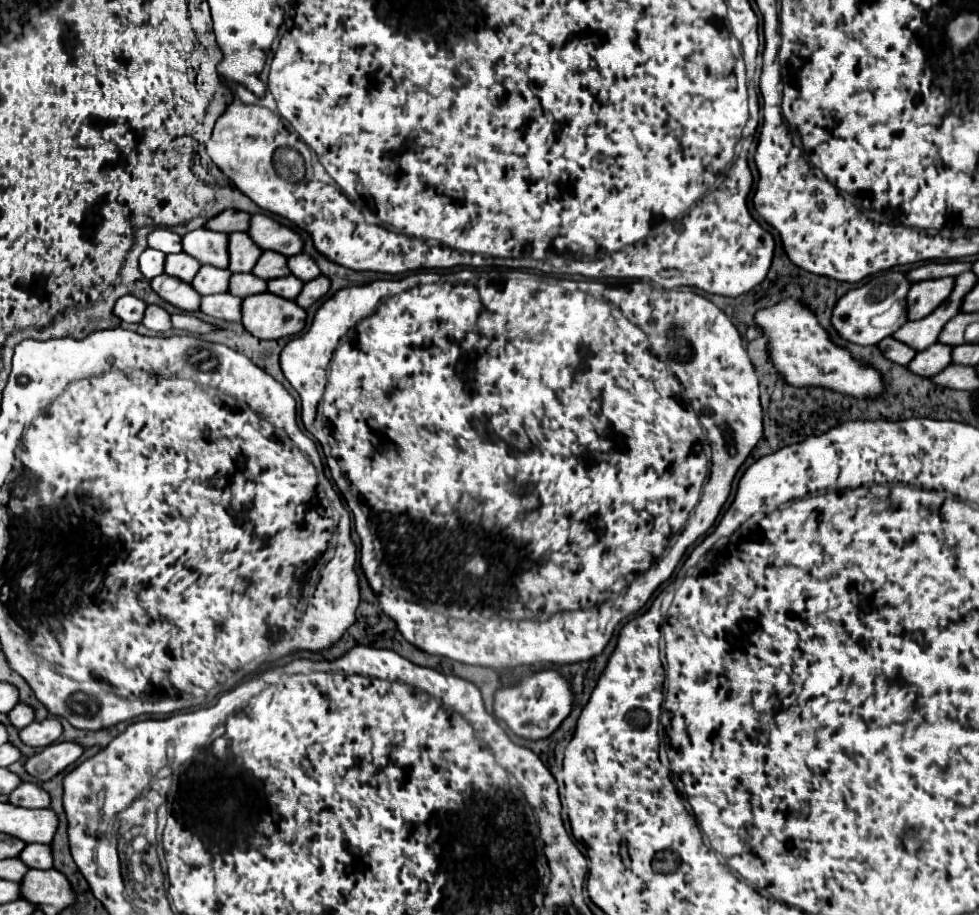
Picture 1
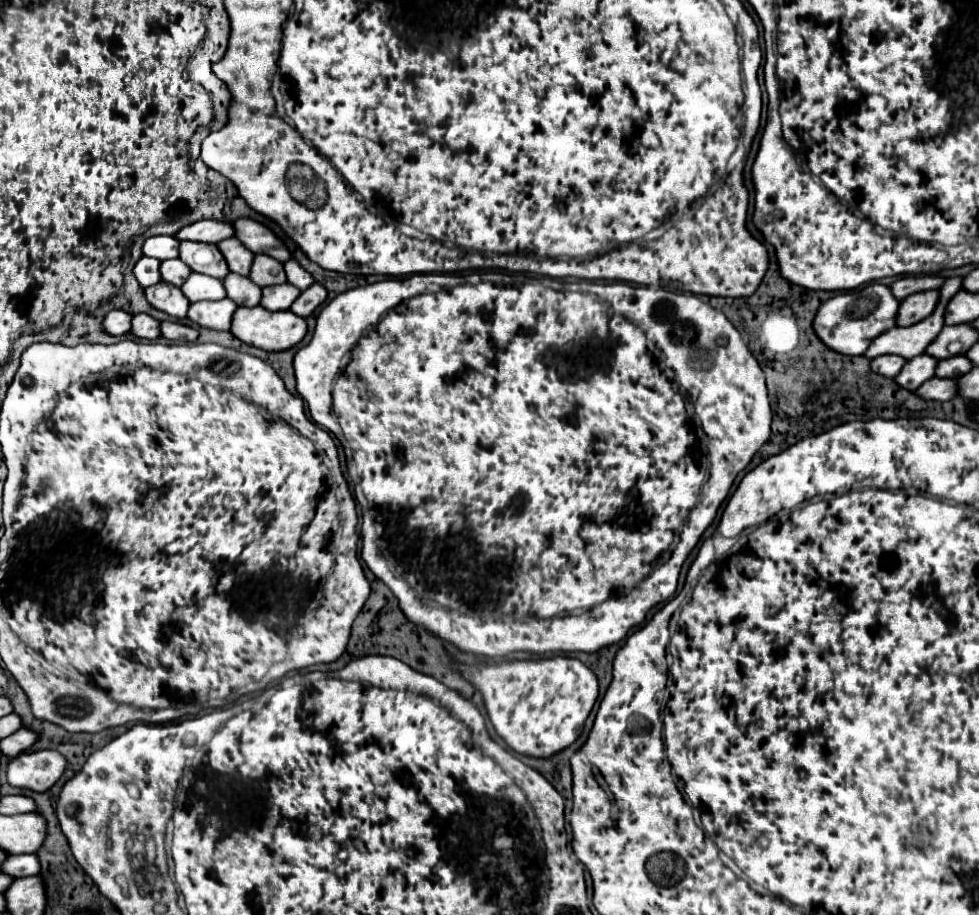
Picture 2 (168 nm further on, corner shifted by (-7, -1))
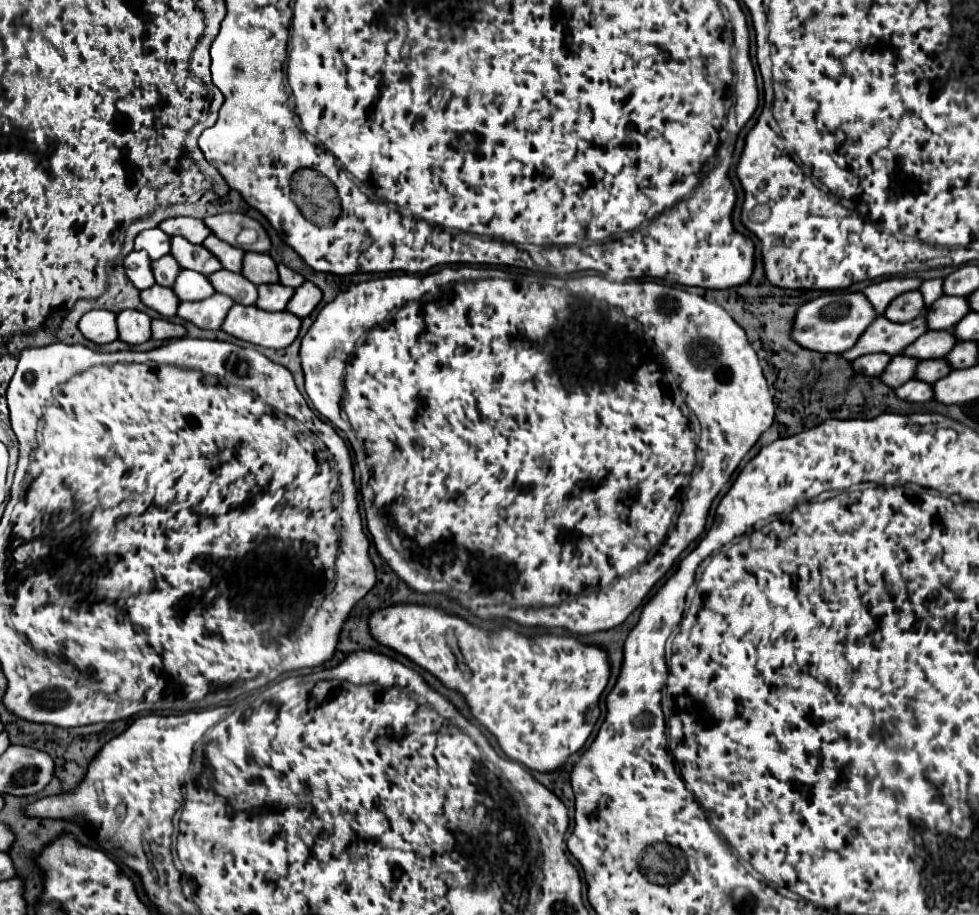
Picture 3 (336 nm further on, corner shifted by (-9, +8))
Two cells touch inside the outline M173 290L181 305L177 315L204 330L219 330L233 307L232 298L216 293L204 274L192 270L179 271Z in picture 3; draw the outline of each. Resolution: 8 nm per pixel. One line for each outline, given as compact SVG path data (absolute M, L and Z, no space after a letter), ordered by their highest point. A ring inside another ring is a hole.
M187 269L179 271L172 287L181 302L204 300L216 293L207 276Z
M214 293L213 296L204 300L181 302L177 315L198 328L219 330L233 304L232 298L221 293Z

